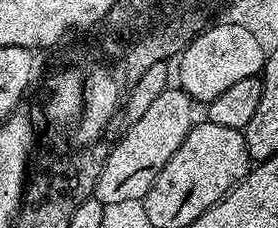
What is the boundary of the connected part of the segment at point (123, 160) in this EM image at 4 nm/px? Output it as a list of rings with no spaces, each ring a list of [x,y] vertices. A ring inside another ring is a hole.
[[[166,87],[164,93],[156,97],[156,102],[141,115],[140,121],[129,124],[125,128],[127,131],[119,137],[118,144],[107,150],[104,169],[100,169],[93,198],[103,204],[145,199],[148,189],[152,189],[152,181],[160,177],[160,169],[164,169],[172,153],[184,145],[184,137],[188,137],[196,119],[193,109],[195,110],[190,96],[183,93],[181,87]]]

